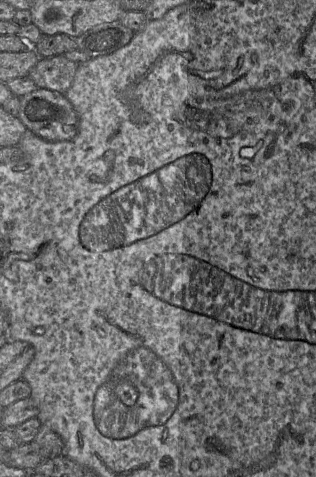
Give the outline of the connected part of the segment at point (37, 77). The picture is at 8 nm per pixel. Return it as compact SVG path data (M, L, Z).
M64 55L40 58L29 76L38 88L45 88L62 94L71 88L79 64Z

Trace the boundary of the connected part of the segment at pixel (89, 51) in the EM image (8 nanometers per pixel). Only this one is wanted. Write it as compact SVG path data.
M118 20L94 27L75 40L77 49L93 59L111 54L126 46L134 35L133 30Z

